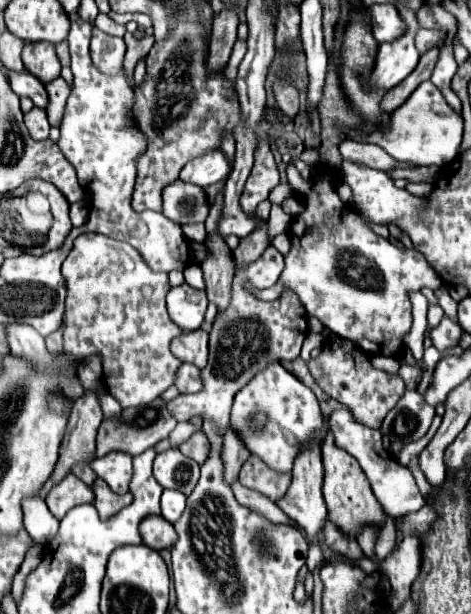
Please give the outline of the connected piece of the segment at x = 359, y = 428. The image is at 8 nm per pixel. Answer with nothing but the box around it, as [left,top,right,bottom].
[328,409,426,515]

